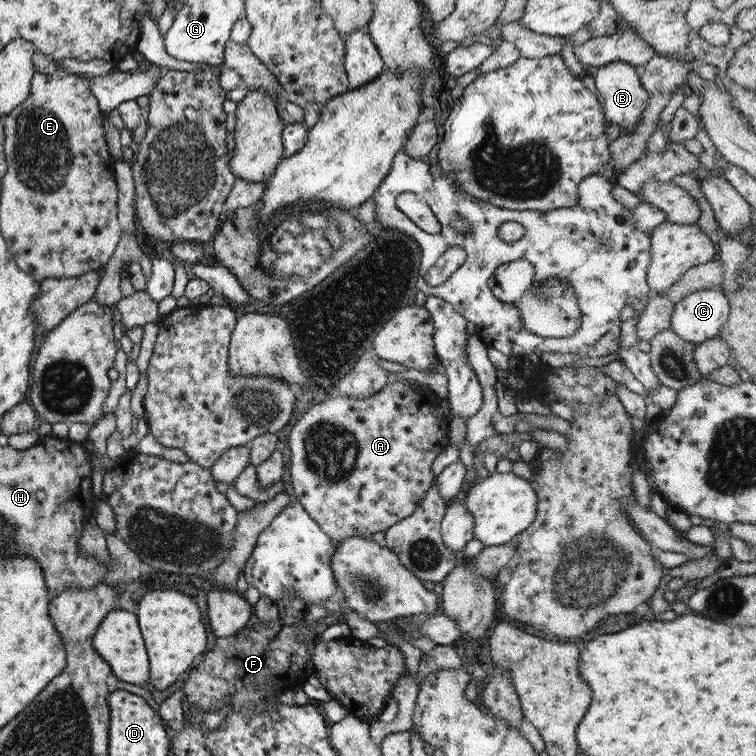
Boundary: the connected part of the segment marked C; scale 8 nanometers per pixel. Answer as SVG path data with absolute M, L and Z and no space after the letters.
M717 288L691 291L674 304L669 330L696 346L718 336L729 311L726 296Z

